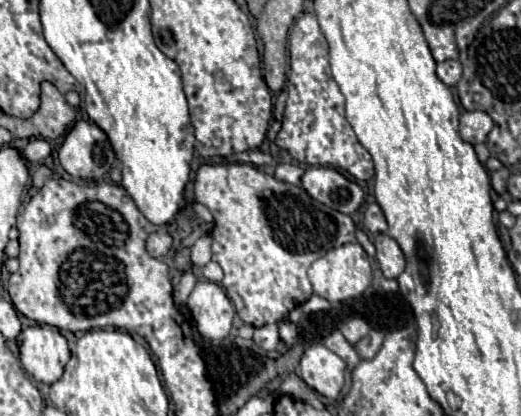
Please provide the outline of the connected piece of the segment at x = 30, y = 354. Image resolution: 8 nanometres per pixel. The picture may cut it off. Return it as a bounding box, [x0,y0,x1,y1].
[17,313,69,383]

